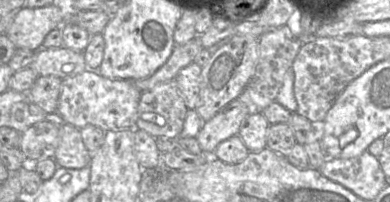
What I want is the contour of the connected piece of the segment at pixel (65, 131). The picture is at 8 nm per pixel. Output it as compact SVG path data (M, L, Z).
M60 124L59 142L54 154L58 167L82 169L90 166L92 154L87 150L80 129L66 124Z

